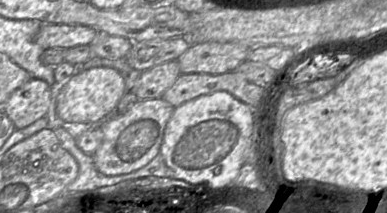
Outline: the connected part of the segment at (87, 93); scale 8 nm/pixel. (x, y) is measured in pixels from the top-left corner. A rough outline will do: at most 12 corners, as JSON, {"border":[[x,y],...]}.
{"border":[[109,67],[79,69],[60,89],[55,112],[98,124],[125,92]]}

